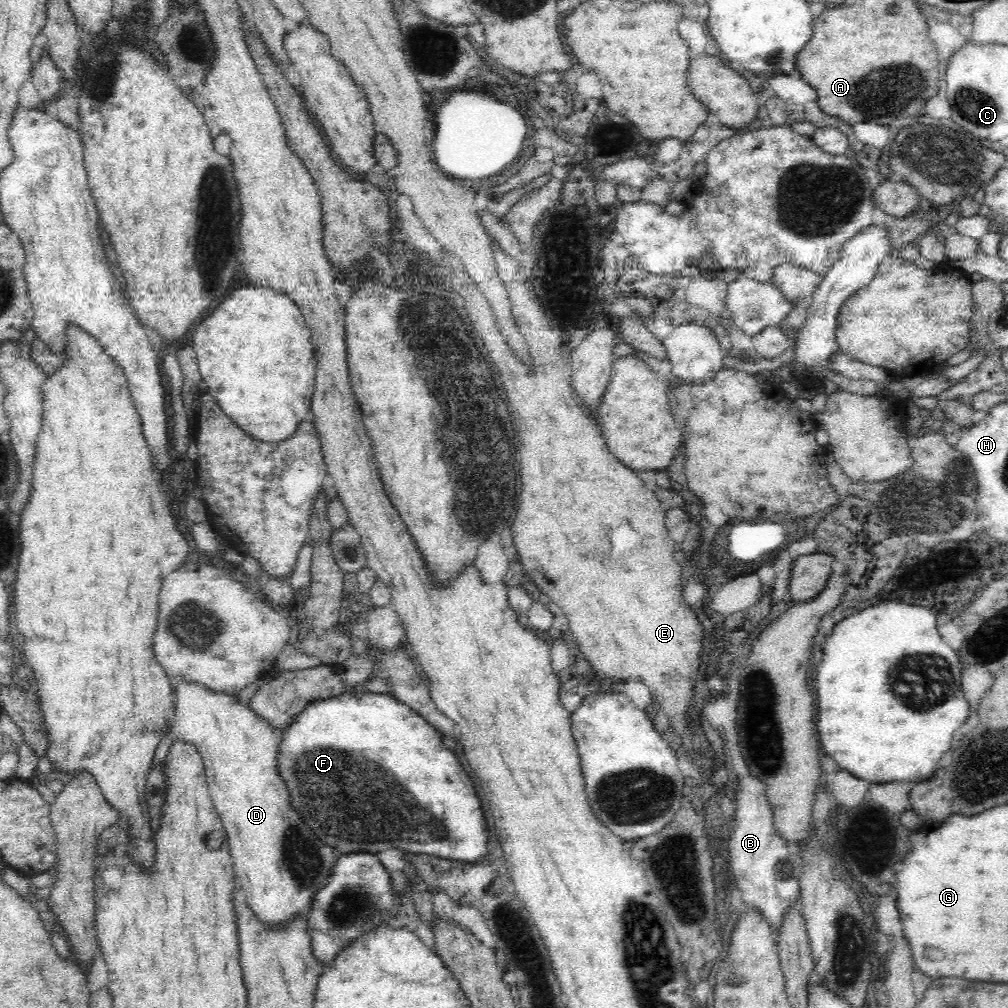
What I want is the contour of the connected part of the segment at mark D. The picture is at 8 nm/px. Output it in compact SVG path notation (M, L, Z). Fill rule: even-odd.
M186 682L173 684L173 687L175 686L176 697L178 697L178 700L176 700L175 703L174 720L172 720L172 723L170 724L170 734L166 735L166 737L161 740L161 744L154 754L152 769L163 765L163 760L166 758L168 748L170 748L172 742L176 742L178 739L184 739L185 742L194 744L203 758L209 796L211 797L212 803L214 804L214 807L219 814L219 818L223 822L223 827L225 828L225 834L229 844L229 853L233 860L233 872L236 873L238 880L240 880L240 888L243 892L245 905L251 910L253 917L256 918L258 922L261 922L267 930L284 930L284 928L288 928L288 924L290 924L292 920L296 920L296 918L306 919L308 912L310 912L310 908L312 908L312 904L314 904L314 898L316 898L318 890L324 888L324 886L331 880L339 852L328 843L320 841L319 838L314 835L314 831L310 829L310 826L304 824L302 813L300 813L299 808L295 806L290 791L288 791L286 779L284 779L279 772L278 754L280 741L277 732L273 730L263 718L252 714L247 705L242 704L236 695L222 695L221 693L208 690L198 684L188 684Z

